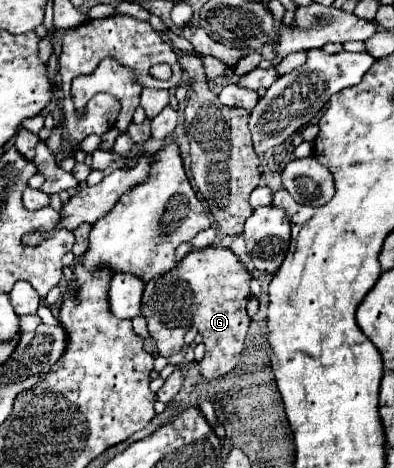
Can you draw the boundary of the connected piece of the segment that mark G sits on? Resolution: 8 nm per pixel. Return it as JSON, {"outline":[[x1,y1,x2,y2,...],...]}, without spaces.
{"outline":[[208,246,208,248,186,254,182,258,180,266,176,266,176,270,148,282,144,288,144,294,142,294,140,310,148,322,150,336,158,344,158,354,164,358,170,358,172,354,180,352,182,344,184,344,184,334,190,328,198,328,198,334,202,336,202,342,206,346,204,360,208,360,208,358,212,360,212,372,204,372,204,378,212,380,212,378,228,374,238,364,238,356,240,356,240,350,242,350,242,344,246,338,246,330,250,324,250,318,246,314,246,304,250,298,250,278,252,276,248,272,248,268,238,262,238,258,234,256,232,250]]}

